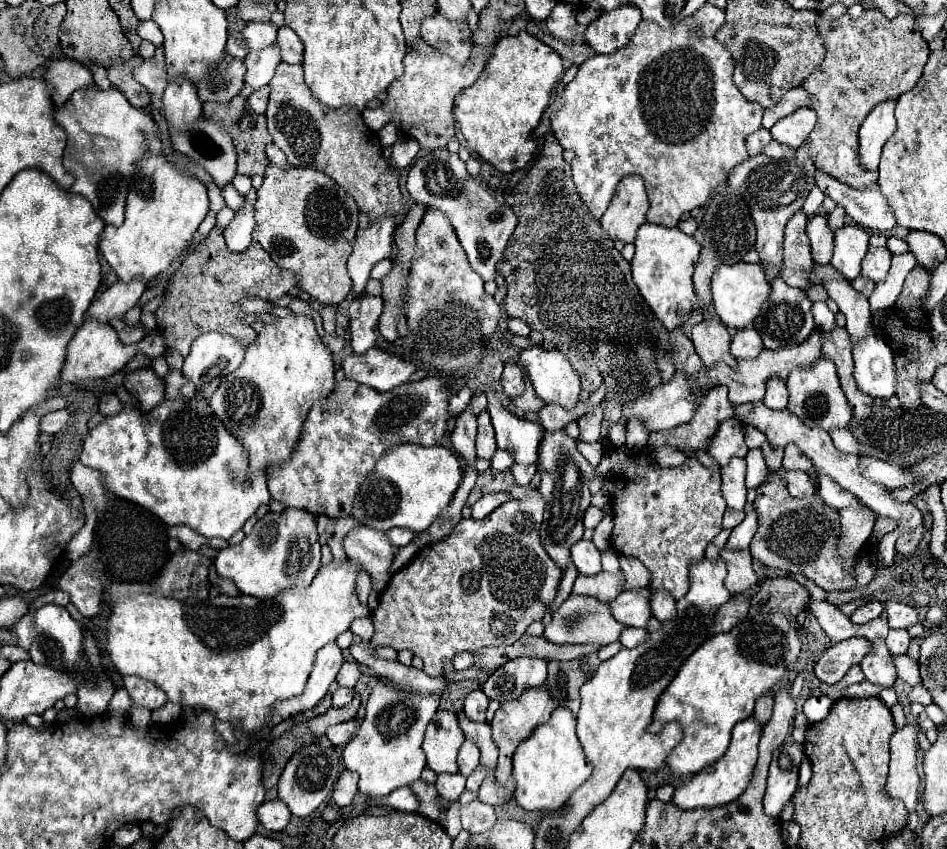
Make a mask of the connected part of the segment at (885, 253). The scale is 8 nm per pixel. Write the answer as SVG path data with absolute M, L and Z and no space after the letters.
M868 247L868 253L862 261L862 275L870 277L874 283L882 281L890 269L890 259L892 259L892 253L888 249Z

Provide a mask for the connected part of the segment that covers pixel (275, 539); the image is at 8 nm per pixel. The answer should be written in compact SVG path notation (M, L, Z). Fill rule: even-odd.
M286 509L284 513L268 513L258 519L250 535L238 545L220 549L216 561L220 577L232 579L244 595L270 599L288 587L310 585L320 567L320 541L314 515L304 509Z

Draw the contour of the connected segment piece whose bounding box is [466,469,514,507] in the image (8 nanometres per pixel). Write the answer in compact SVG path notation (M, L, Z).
M488 469L486 473L478 475L478 481L476 481L476 485L474 485L474 489L472 489L466 505L472 507L482 495L492 493L492 491L508 491L512 487L514 487L514 477L512 477L510 471L498 471L498 473L494 473L492 469Z

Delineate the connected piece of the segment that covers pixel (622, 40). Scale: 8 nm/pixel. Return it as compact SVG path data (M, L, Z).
M622 5L618 9L602 13L596 21L586 27L584 41L598 53L612 53L624 47L634 35L642 15L632 5Z

